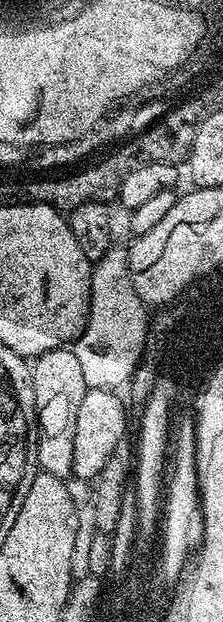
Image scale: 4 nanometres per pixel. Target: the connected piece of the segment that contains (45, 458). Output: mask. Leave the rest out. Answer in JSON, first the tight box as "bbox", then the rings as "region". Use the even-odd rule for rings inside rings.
{"bbox":[33,347,86,478],"region":[[[63,347],[48,351],[43,357],[33,362],[34,374],[34,416],[38,422],[38,467],[48,475],[69,478],[74,472],[72,467],[72,447],[76,439],[76,414],[80,412],[80,402],[86,394],[84,374],[80,372],[80,363],[73,348]]]}

